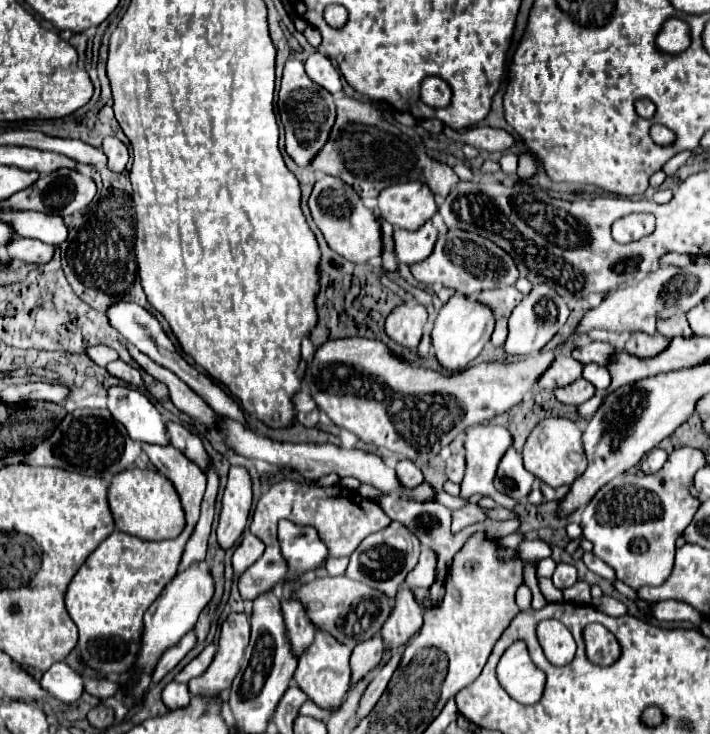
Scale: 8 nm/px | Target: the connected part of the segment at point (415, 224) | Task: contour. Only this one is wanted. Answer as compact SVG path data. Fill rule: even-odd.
M423 182L393 184L379 194L379 214L397 228L419 230L435 212L433 192Z

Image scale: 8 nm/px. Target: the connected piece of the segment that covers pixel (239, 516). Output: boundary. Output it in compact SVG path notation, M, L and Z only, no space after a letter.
M231 466L217 526L217 542L223 550L229 550L241 536L251 510L251 498L251 478L247 470L243 466Z

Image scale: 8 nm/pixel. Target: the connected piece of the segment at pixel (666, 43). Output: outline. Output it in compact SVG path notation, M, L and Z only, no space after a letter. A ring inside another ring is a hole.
M669 18L657 36L657 48L665 54L681 54L689 46L691 46L691 34L687 22L679 18Z

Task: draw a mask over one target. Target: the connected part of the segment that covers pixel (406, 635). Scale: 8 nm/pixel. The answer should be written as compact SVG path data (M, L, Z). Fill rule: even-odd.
M399 588L393 600L391 616L381 628L385 650L395 650L401 644L409 642L419 632L421 624L423 624L423 612L413 596L413 590Z

